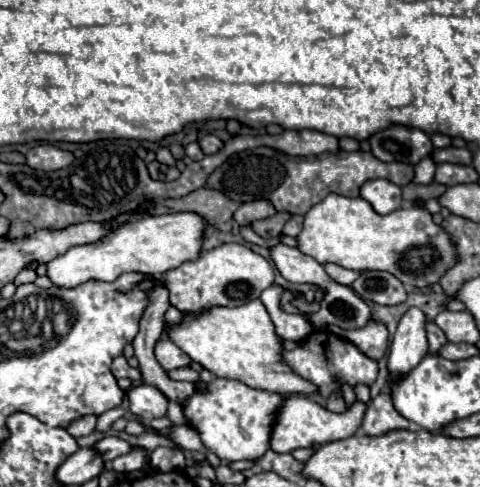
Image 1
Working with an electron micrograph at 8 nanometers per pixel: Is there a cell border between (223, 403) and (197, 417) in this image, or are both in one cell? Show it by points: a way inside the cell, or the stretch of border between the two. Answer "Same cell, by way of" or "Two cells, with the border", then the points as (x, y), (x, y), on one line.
Same cell, by way of (214, 396), (199, 416)

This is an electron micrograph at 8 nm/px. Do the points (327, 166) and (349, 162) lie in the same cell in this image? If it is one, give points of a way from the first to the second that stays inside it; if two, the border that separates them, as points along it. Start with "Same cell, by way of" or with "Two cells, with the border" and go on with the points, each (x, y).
Same cell, by way of (337, 163)

